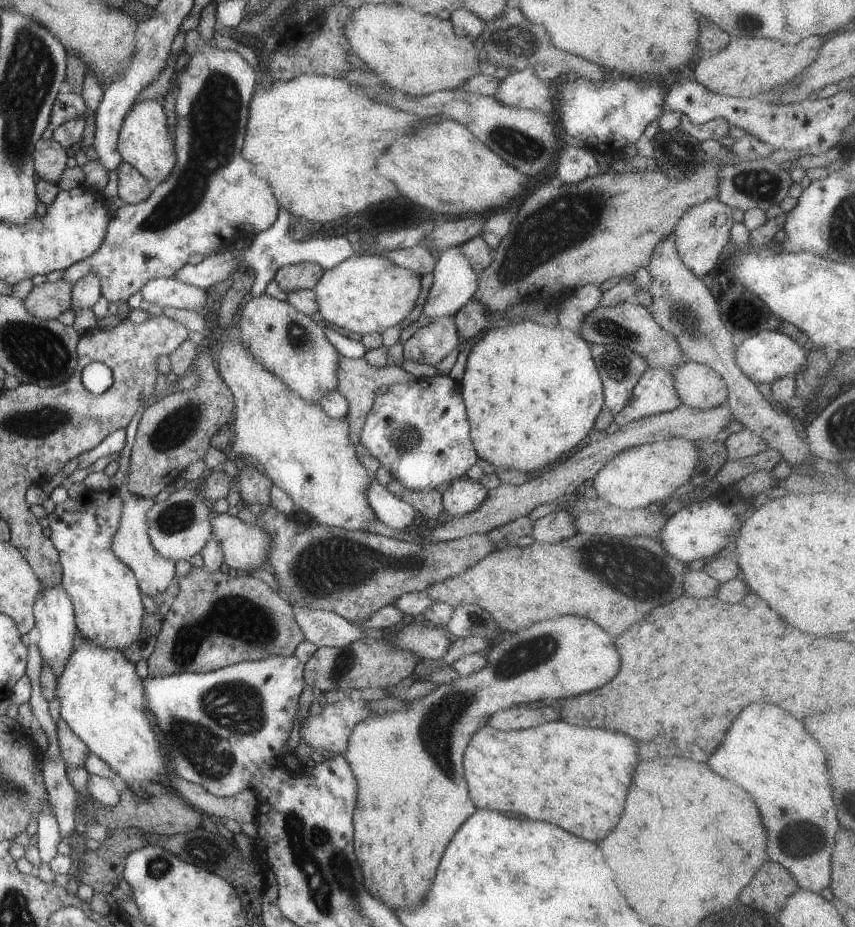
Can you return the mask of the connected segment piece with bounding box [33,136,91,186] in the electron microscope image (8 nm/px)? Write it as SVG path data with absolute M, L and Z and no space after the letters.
M81 136L80 141L64 149L51 138L47 140L39 139L33 150L34 170L36 174L42 180L56 186L61 172L65 170L67 157L73 157L74 152L79 149L80 144L91 144L91 136Z

